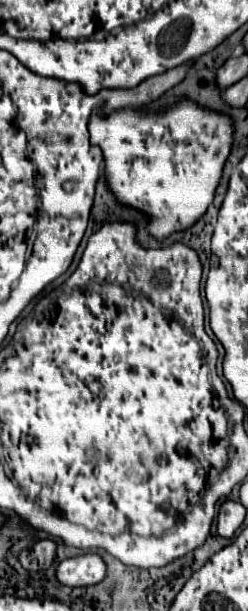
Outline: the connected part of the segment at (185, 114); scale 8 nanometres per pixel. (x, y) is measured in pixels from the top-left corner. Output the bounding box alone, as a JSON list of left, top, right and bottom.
[88,100,230,240]

